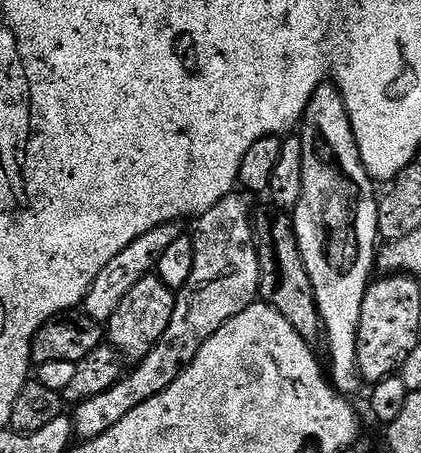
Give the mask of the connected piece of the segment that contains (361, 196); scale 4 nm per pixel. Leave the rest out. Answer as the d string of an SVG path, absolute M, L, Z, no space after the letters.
M323 83L315 95L311 95L299 125L299 136L303 143L303 195L291 213L293 230L303 255L303 263L307 267L307 275L311 279L311 287L315 291L315 303L319 307L323 326L323 341L329 344L328 380L338 393L350 395L363 385L357 372L357 332L363 299L375 273L375 258L379 248L378 198L373 197L375 182L361 161L351 119L336 84Z

